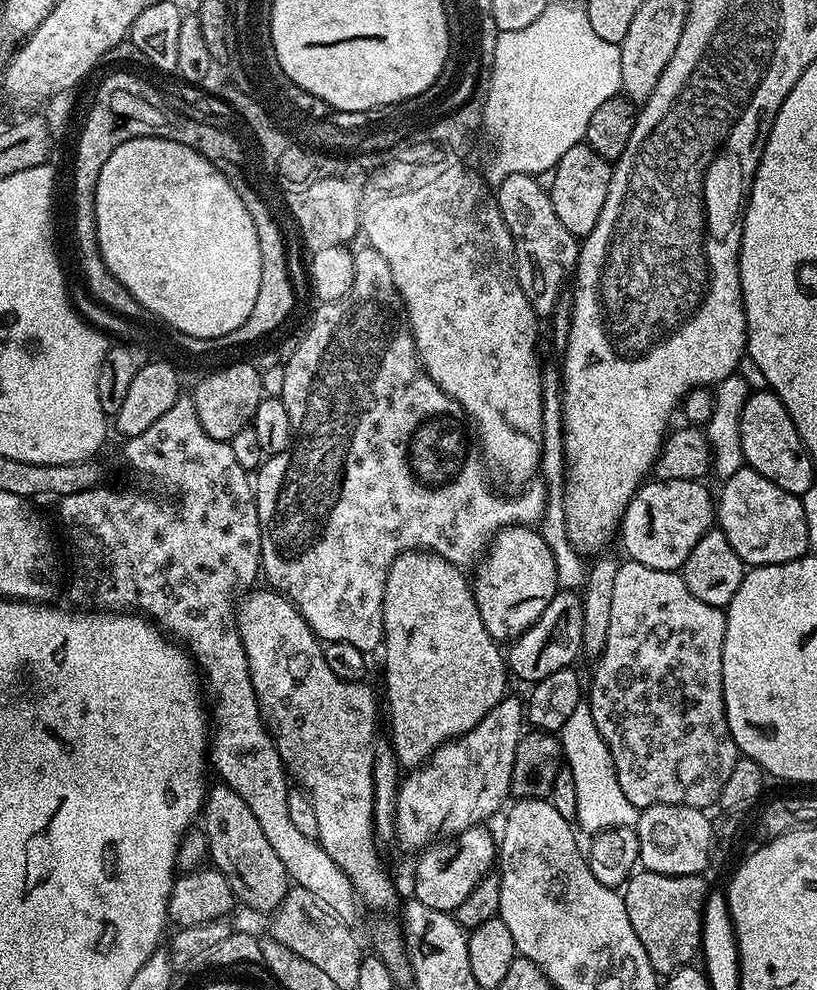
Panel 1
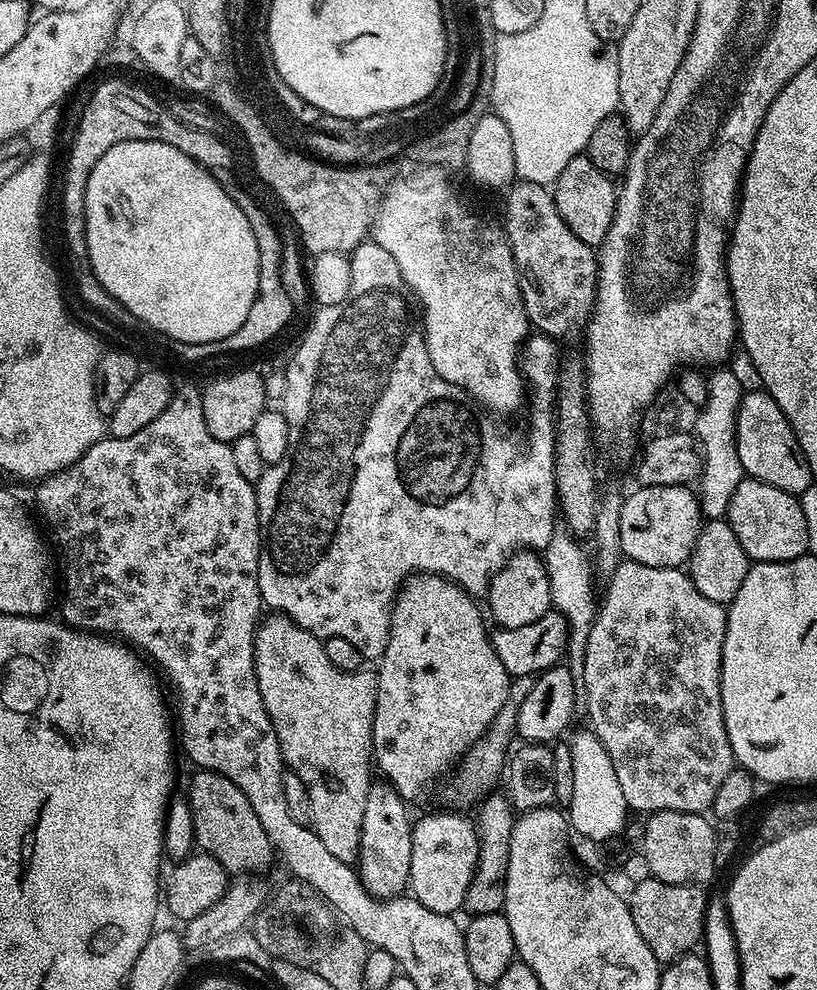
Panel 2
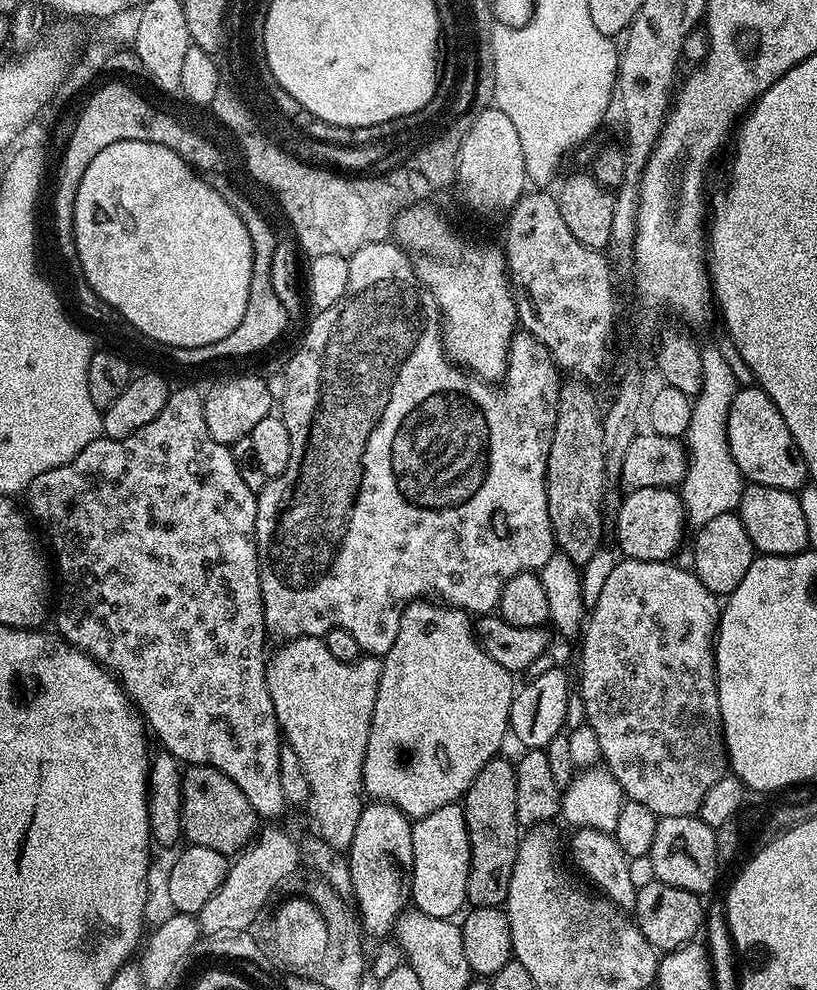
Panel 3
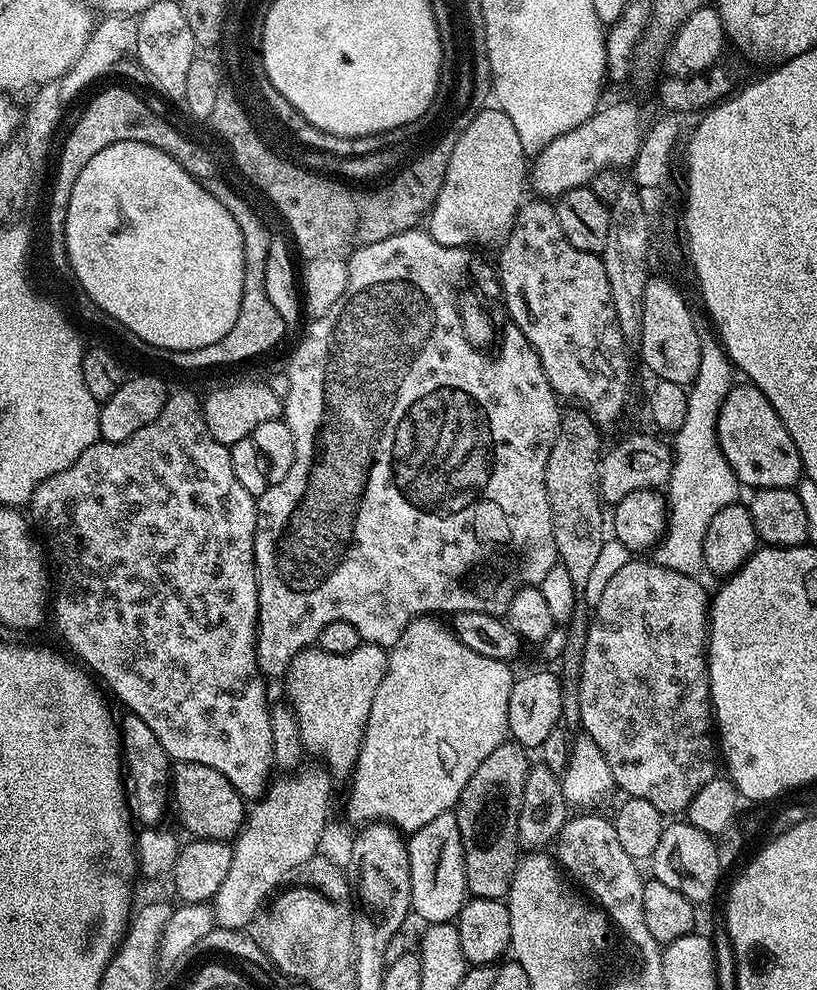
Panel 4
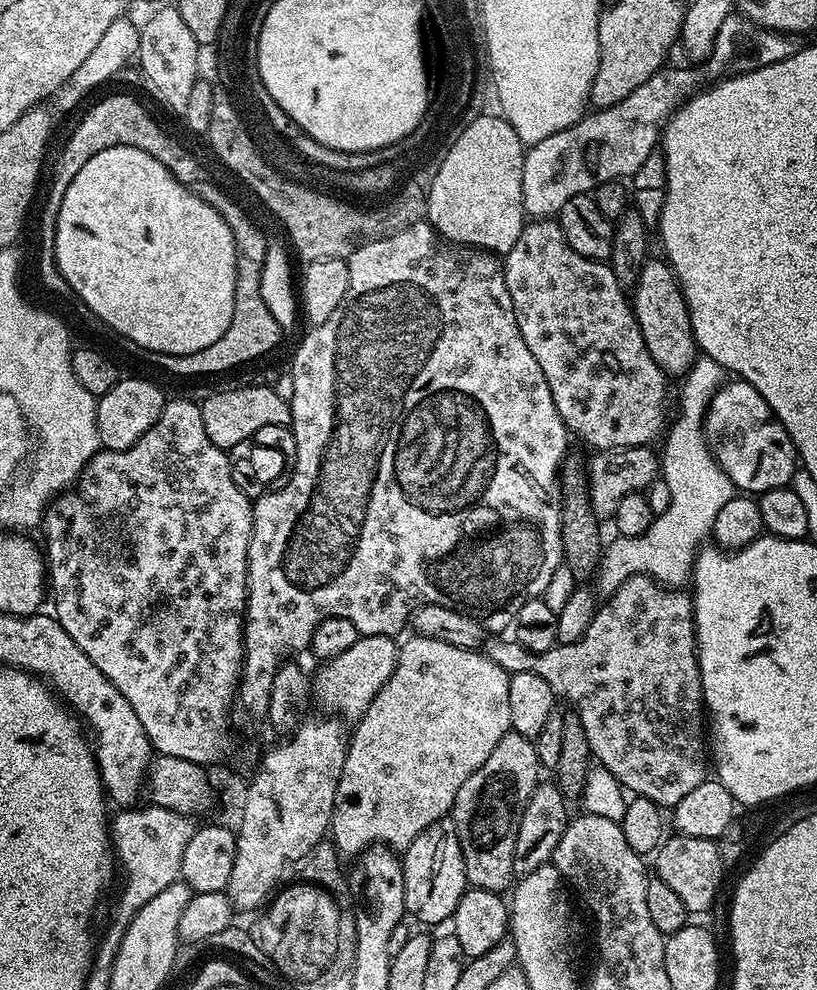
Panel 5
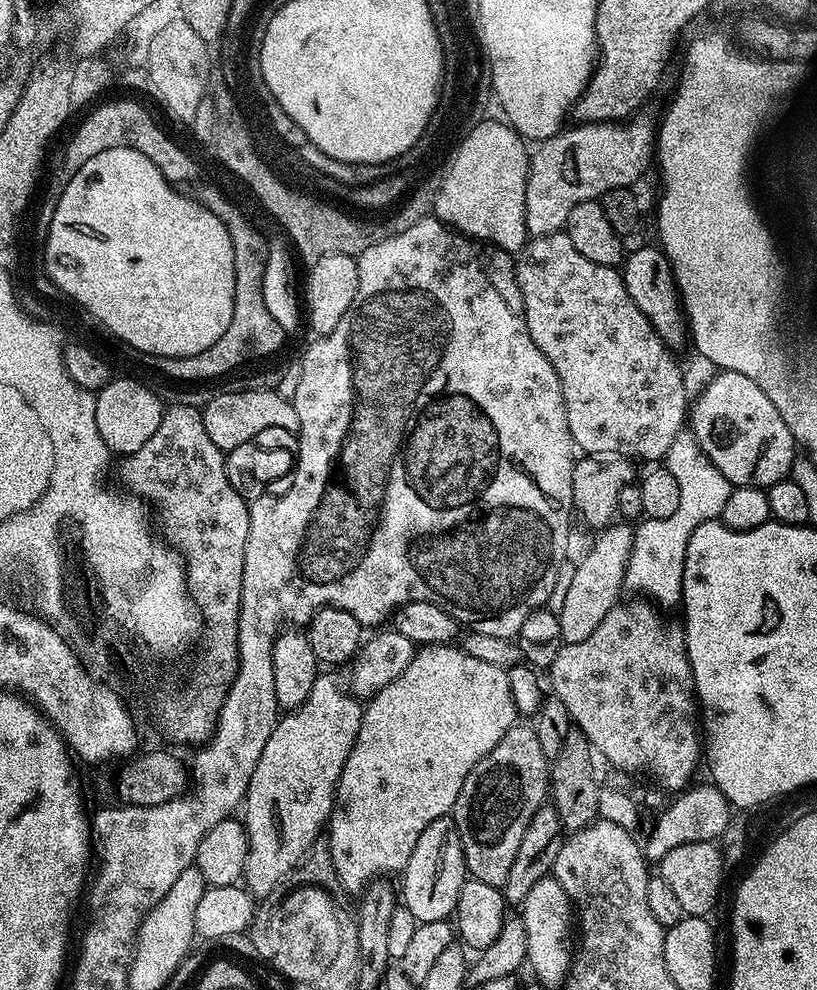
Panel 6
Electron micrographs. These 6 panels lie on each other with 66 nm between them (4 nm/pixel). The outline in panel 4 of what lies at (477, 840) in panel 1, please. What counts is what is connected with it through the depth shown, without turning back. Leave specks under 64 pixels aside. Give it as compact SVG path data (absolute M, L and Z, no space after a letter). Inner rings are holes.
M455 811L438 814L434 822L426 822L426 826L411 833L407 841L412 912L420 915L425 925L447 924L455 921L466 899L464 851L462 838L458 834Z

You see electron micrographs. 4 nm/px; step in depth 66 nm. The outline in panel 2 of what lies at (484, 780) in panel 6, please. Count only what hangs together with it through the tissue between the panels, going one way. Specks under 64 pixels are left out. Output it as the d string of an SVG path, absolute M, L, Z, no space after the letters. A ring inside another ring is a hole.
M489 794L479 801L480 809L474 815L476 833L480 849L478 862L474 870L474 878L470 878L470 886L466 890L463 911L469 917L482 914L494 914L504 907L504 887L506 886L506 866L510 858L510 834L514 809L507 795Z

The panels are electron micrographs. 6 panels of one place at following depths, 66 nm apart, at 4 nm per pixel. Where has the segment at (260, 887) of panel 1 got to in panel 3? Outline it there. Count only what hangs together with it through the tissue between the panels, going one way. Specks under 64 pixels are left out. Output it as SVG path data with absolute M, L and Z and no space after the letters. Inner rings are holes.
M194 764L183 769L180 777L182 790L182 810L180 827L188 844L210 846L223 856L232 858L244 851L252 843L258 831L258 817L254 806L222 770L208 764Z

